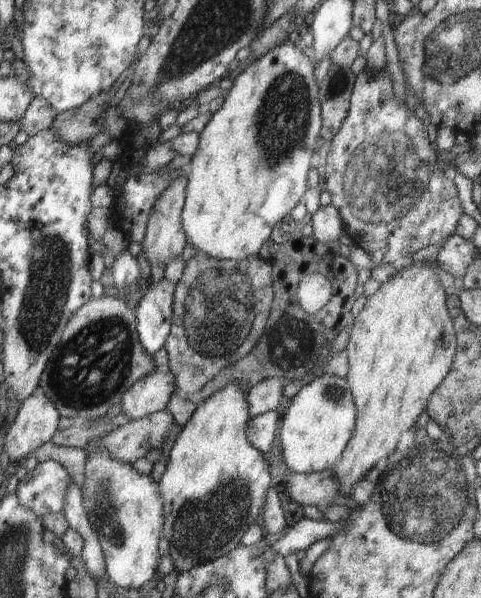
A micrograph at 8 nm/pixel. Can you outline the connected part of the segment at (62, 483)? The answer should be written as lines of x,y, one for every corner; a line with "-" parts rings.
51,460
39,462
33,471
19,480
17,499
25,509
41,518
47,513
63,513
65,491
69,485
71,476
65,467

